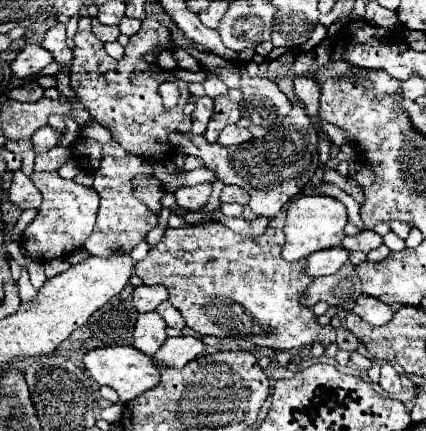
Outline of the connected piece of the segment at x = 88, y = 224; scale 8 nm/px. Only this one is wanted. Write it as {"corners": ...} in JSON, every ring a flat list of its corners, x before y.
{"corners":[[41,172,31,176,37,190,43,194,43,204,35,220,25,228,23,248,37,262,49,262,53,258,67,258,75,250,83,248,85,240,93,232,95,216,99,208,99,196,93,188,75,184,73,180,61,178,57,172]]}

